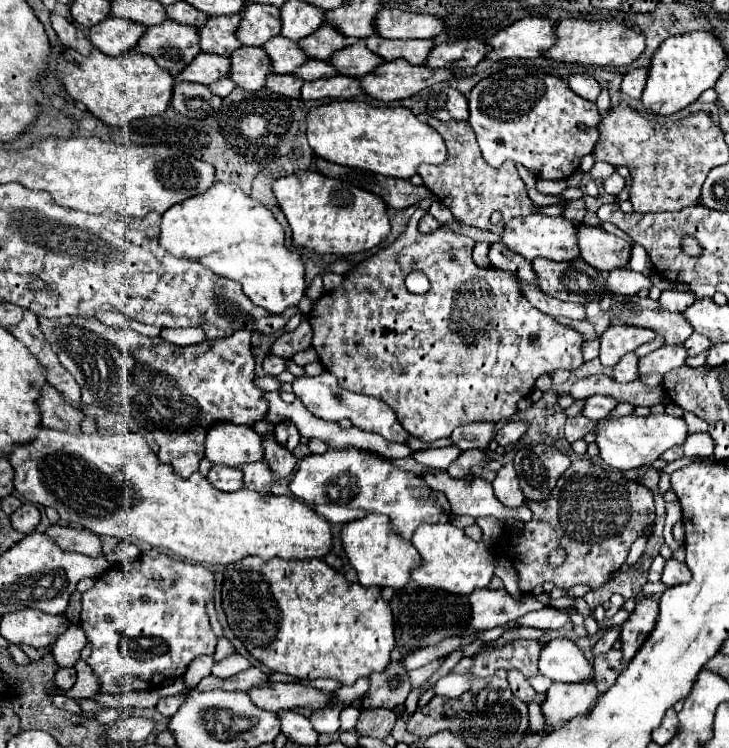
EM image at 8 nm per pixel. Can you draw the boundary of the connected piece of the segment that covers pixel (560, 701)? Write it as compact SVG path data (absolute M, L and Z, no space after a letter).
M551 685L547 691L547 699L541 703L541 711L545 717L547 731L559 727L561 723L571 721L577 715L587 715L599 691L595 685Z

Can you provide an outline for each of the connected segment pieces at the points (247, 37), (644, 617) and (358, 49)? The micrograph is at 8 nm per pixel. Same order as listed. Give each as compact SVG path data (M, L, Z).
M249 3L241 13L241 23L235 35L243 45L261 47L271 37L279 35L279 29L281 29L281 19L277 7Z
M643 597L637 603L637 609L629 615L629 619L623 623L623 629L621 629L621 643L623 643L621 651L623 651L625 663L629 663L635 657L639 647L651 635L655 623L657 623L657 599Z
M357 39L353 45L345 49L339 49L335 57L331 57L331 65L335 65L339 75L353 77L353 79L367 75L381 63L383 63L381 57L375 57L371 51L365 49L363 39Z

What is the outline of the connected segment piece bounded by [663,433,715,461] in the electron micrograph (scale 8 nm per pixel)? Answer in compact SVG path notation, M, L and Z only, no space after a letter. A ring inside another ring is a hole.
M693 433L687 437L687 441L675 449L669 449L667 453L663 453L665 461L675 461L681 457L709 457L713 455L713 439L709 433Z

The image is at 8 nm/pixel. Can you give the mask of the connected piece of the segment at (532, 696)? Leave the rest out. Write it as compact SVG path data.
M509 671L509 685L511 685L513 695L519 697L521 701L525 701L525 703L541 703L545 699L545 695L537 693L529 685L527 677L523 677L523 673L519 673L519 671Z

